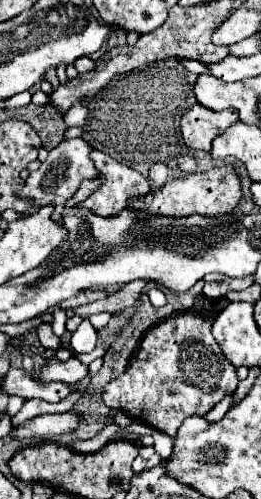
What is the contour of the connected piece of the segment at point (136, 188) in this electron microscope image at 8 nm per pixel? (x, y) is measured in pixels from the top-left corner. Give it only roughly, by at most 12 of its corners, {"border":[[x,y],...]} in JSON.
{"border":[[91,150],[105,184],[75,212],[115,216],[151,192],[139,172]]}

